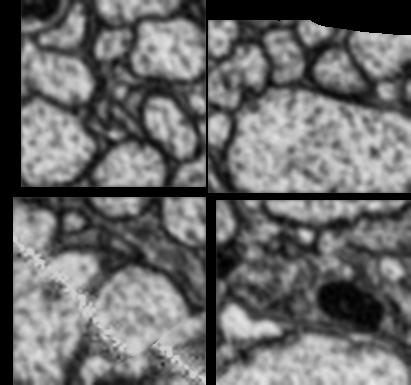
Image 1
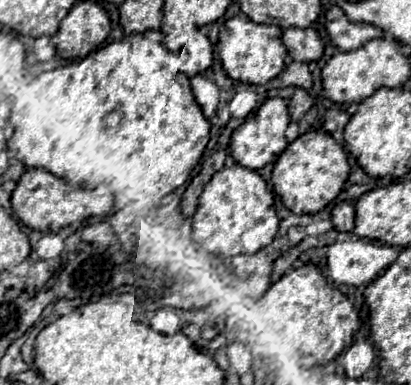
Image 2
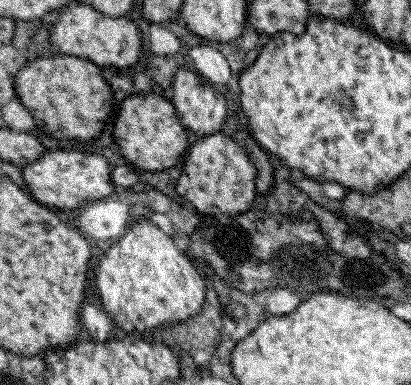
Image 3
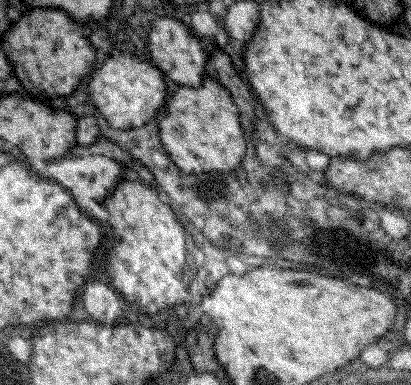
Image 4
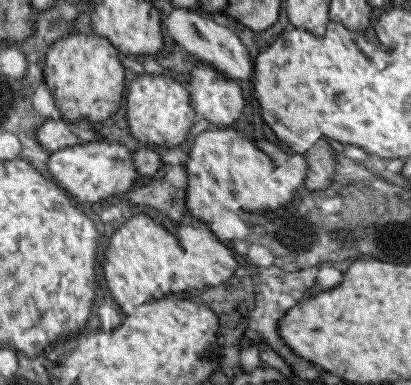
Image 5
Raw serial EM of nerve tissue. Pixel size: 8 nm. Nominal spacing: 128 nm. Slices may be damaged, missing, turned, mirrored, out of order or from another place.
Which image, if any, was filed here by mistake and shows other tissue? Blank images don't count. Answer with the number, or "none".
none

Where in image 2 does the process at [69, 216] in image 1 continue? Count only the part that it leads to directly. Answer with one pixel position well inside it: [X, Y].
[342, 218]

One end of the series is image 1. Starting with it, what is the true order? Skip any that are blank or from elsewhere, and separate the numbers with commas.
1, 4, 2, 3, 5

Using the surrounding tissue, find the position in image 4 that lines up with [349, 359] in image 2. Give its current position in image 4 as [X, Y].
[114, 306]

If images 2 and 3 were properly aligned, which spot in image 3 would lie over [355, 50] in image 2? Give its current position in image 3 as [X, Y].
[97, 13]

